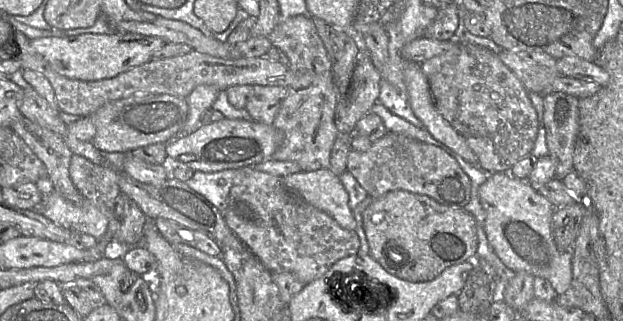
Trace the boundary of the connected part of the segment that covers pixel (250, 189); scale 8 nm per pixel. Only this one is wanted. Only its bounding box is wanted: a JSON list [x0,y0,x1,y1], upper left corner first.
[225,167,360,285]

